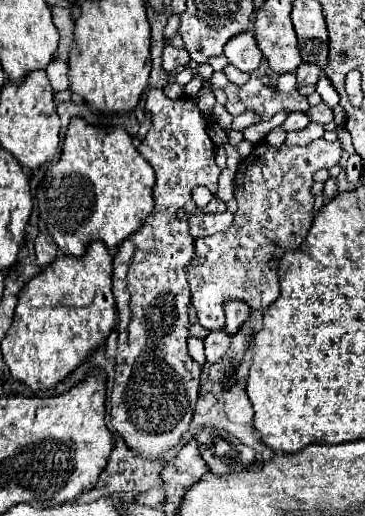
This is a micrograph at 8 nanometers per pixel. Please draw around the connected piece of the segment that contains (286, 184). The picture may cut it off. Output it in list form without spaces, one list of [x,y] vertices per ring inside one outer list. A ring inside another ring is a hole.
[[[317,139],[307,147],[287,145],[271,147],[267,141],[257,143],[253,151],[239,163],[235,175],[235,201],[237,211],[233,225],[223,233],[215,233],[211,237],[201,237],[195,241],[195,253],[191,263],[187,265],[187,279],[191,285],[191,305],[197,311],[199,325],[217,331],[223,327],[225,321],[225,301],[239,299],[247,303],[251,309],[269,307],[279,297],[279,281],[277,269],[279,261],[287,251],[295,251],[307,237],[307,231],[313,221],[313,173],[321,167],[333,167],[339,163],[341,157],[341,143],[327,143],[325,139]]]

